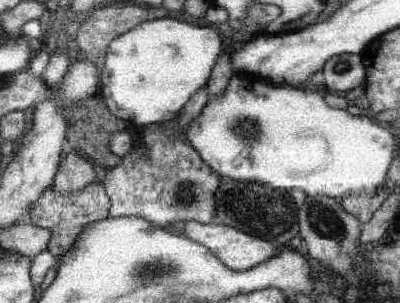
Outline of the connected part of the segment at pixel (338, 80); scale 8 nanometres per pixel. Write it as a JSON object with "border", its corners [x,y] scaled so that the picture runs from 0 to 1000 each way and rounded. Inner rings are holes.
{"border":[[[898,182],[830,185],[803,231],[815,284],[830,297],[880,297],[913,271],[915,234]]]}

